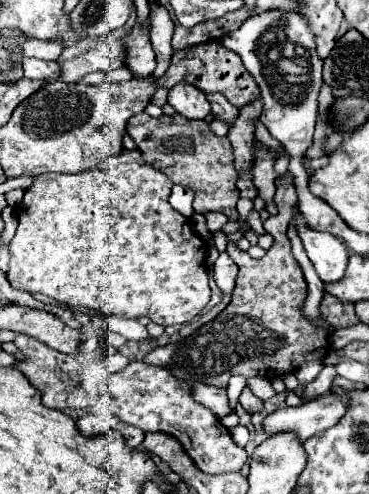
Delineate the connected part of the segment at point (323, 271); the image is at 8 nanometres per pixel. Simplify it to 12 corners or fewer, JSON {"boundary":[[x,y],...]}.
{"boundary":[[297,206],[291,222],[323,282],[341,280],[349,258],[333,234],[307,226]]}

